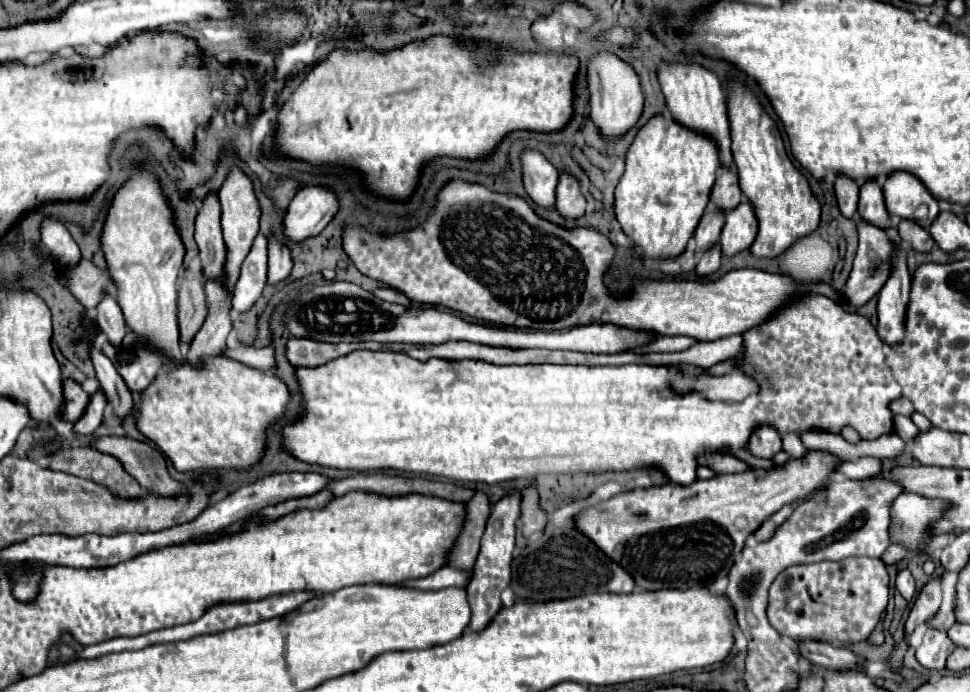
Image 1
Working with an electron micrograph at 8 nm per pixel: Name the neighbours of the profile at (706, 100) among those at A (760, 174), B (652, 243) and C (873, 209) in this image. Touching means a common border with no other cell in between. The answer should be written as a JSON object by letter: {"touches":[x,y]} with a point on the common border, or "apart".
{"A":{"touches":[729,128]},"B":{"touches":[699,135]},"C":"apart"}

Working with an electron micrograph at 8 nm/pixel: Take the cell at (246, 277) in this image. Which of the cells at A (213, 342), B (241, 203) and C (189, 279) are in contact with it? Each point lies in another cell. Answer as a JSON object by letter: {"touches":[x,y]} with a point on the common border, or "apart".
{"A":{"touches":[231,304]},"B":{"touches":[242,263]},"C":"apart"}

